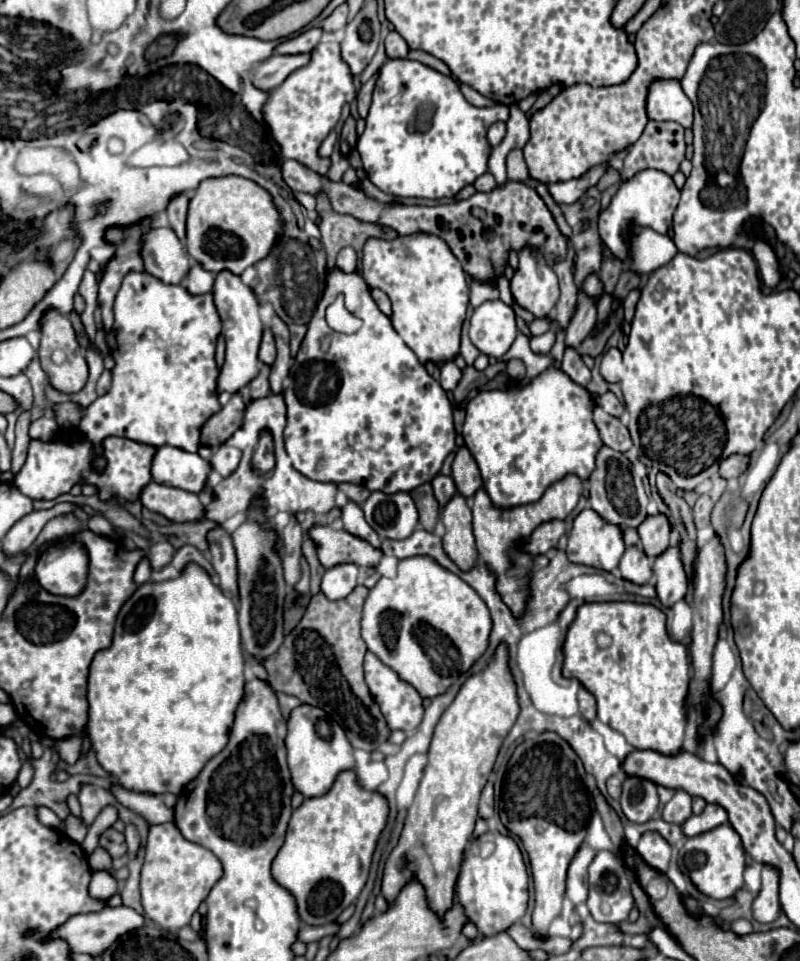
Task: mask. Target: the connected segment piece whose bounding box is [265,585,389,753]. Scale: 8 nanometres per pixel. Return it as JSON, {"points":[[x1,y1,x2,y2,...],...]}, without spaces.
{"points":[[357,585,339,601,329,601,323,593,311,597,303,619,285,637,283,647,267,659,265,669,275,693,293,695,301,703,323,709,331,721,343,727,355,749,371,753,373,741,387,741,389,729,363,679,363,657,367,645,361,637,361,611,367,593,369,589,365,585]]}

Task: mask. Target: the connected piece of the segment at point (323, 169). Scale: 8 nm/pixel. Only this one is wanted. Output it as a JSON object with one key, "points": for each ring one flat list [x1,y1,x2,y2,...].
{"points":[[319,43,311,51,309,63,295,69,279,87,271,89,269,99,263,105,263,119,279,147,279,155,285,159,295,159,319,175,327,175,331,159,321,159,317,149,329,131,335,129,349,95,355,95,355,83,349,65,341,57,339,43]]}

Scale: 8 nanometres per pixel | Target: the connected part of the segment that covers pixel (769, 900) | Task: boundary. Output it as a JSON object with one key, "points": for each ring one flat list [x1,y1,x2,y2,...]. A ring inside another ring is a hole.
{"points":[[763,867,763,885,753,899,753,917,759,923,773,923,781,915,779,903,779,875,773,867]]}

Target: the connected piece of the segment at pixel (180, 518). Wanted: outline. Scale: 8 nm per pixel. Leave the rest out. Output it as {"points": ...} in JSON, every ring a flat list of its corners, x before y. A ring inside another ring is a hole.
{"points":[[147,483,141,489,139,495,143,507,149,511,161,513,169,521,185,523,185,521,197,521,203,517,205,507,201,505,197,495,191,495,189,491,179,491,175,487,163,487,161,483]]}

